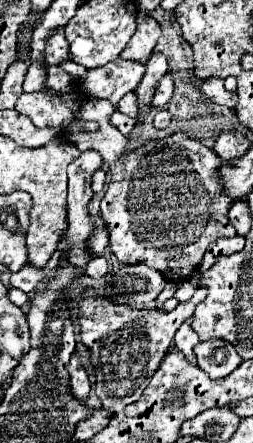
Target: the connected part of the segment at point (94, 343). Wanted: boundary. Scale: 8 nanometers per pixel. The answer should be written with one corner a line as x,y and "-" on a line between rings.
86,287
82,299
78,301
78,323
80,323
80,341
90,351
90,361
94,365
96,383
94,391
102,401
102,407
118,413
130,403
136,403
142,397
142,391
148,387
152,375
156,373
160,361
164,359
174,333
178,327
194,313
194,307
206,297
206,289
198,287
196,295
180,303
174,311
160,313
158,309
132,309
128,305
118,305
106,297
100,297
96,289

